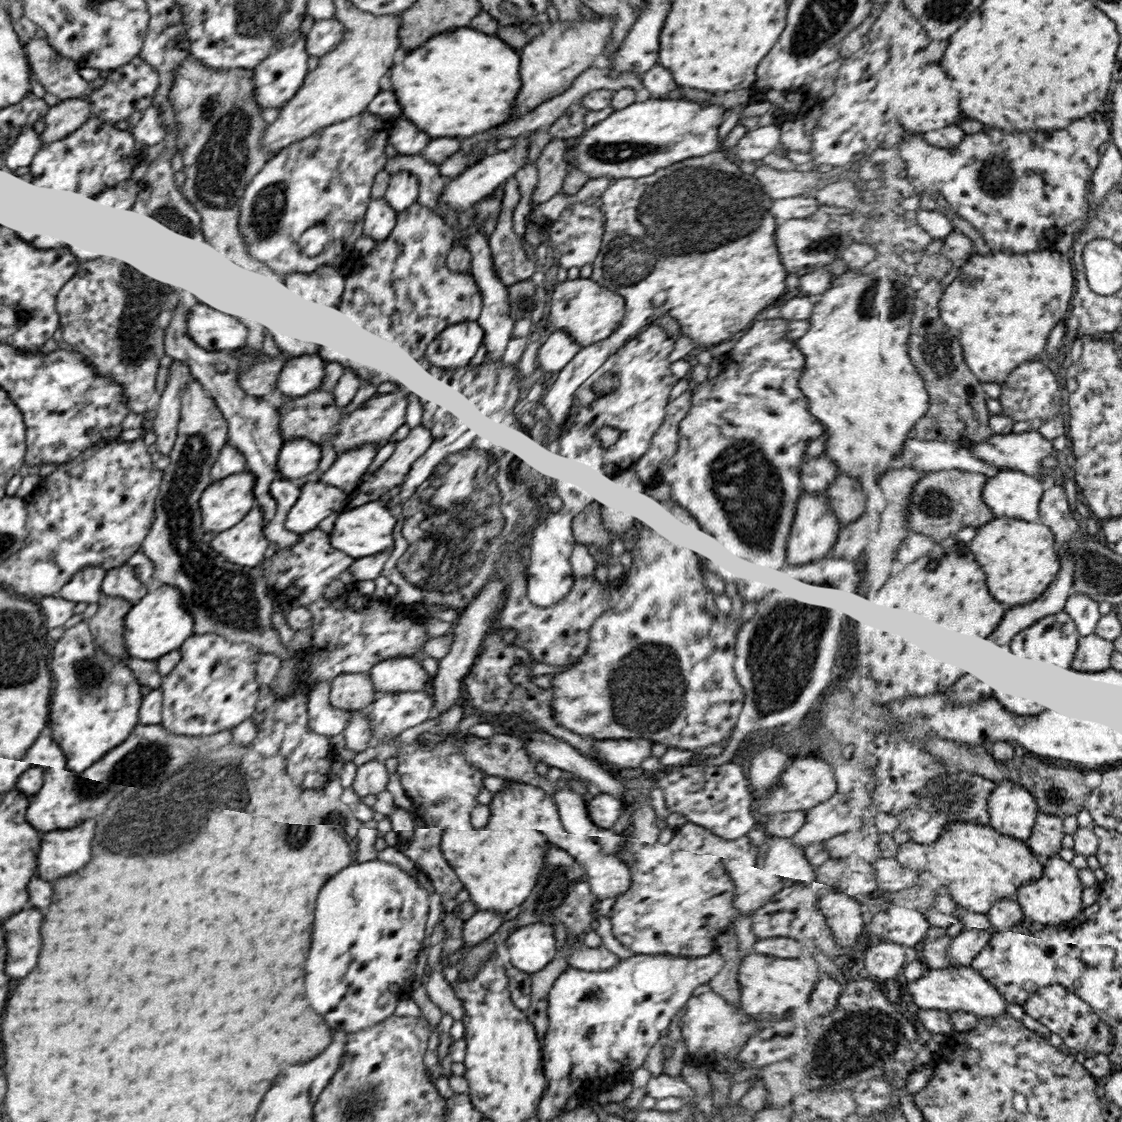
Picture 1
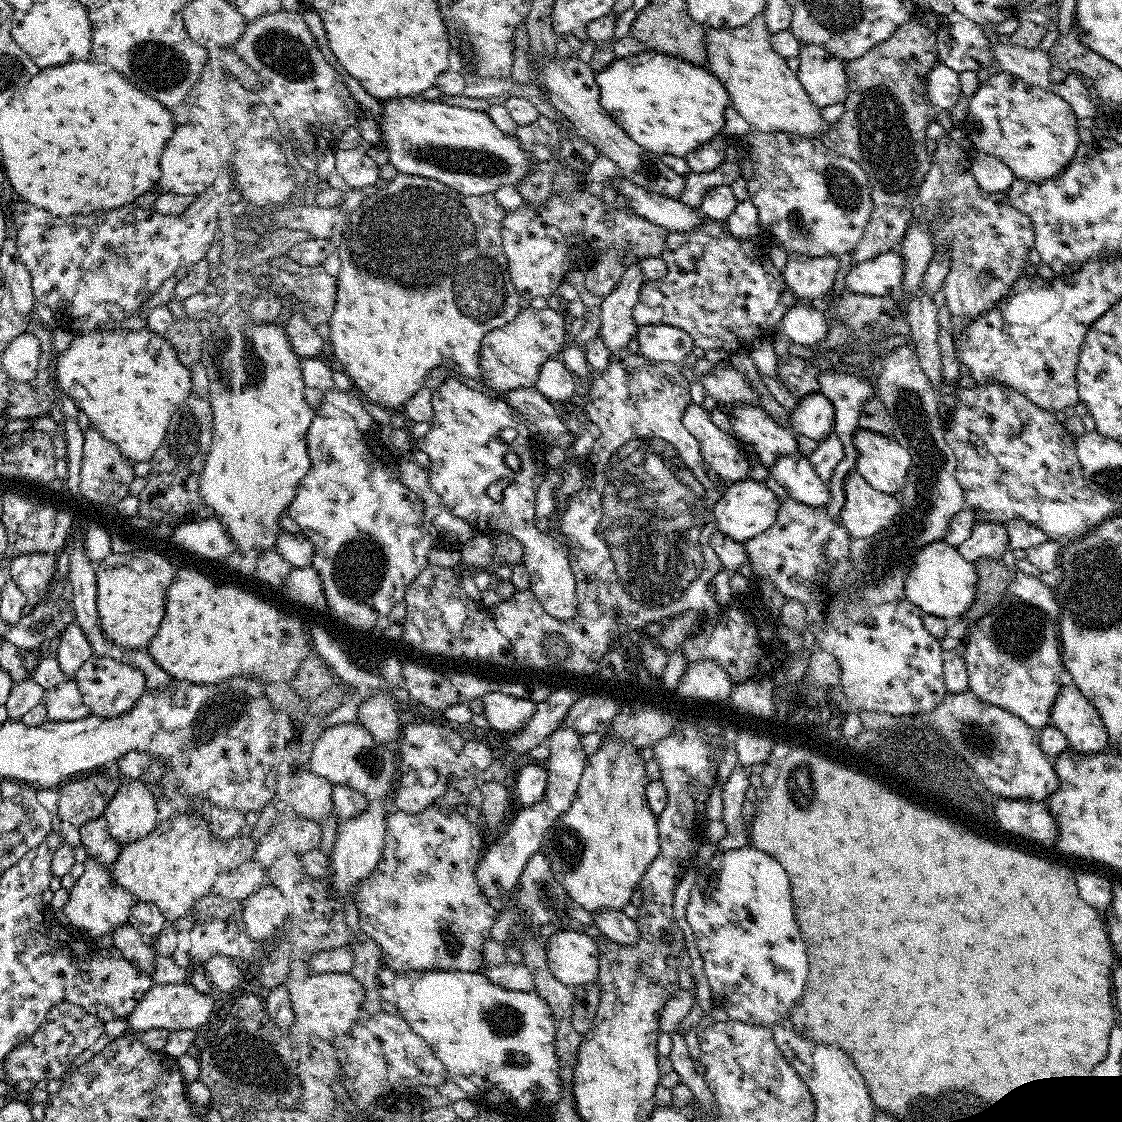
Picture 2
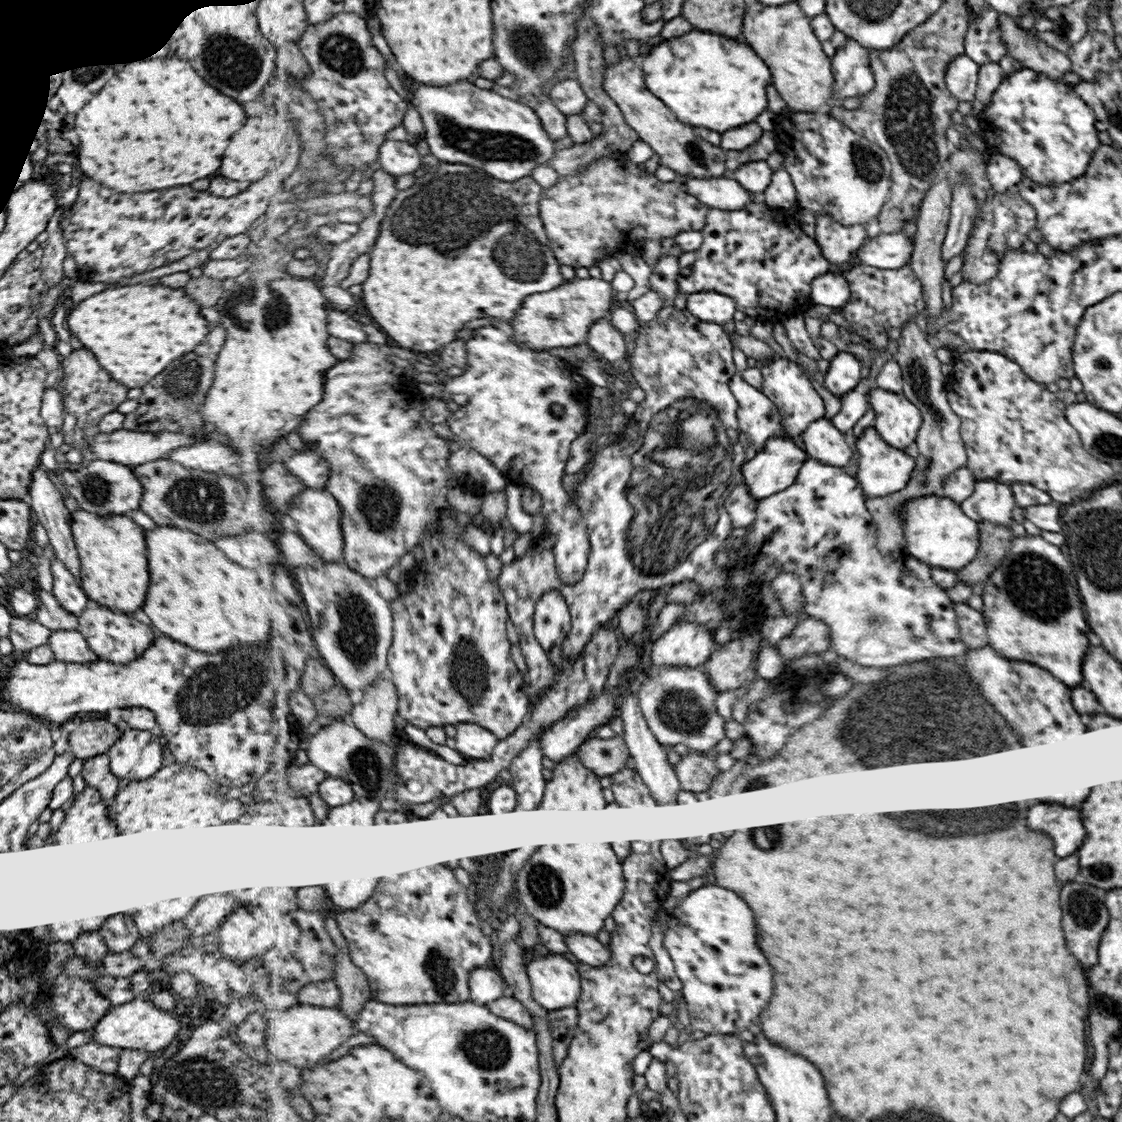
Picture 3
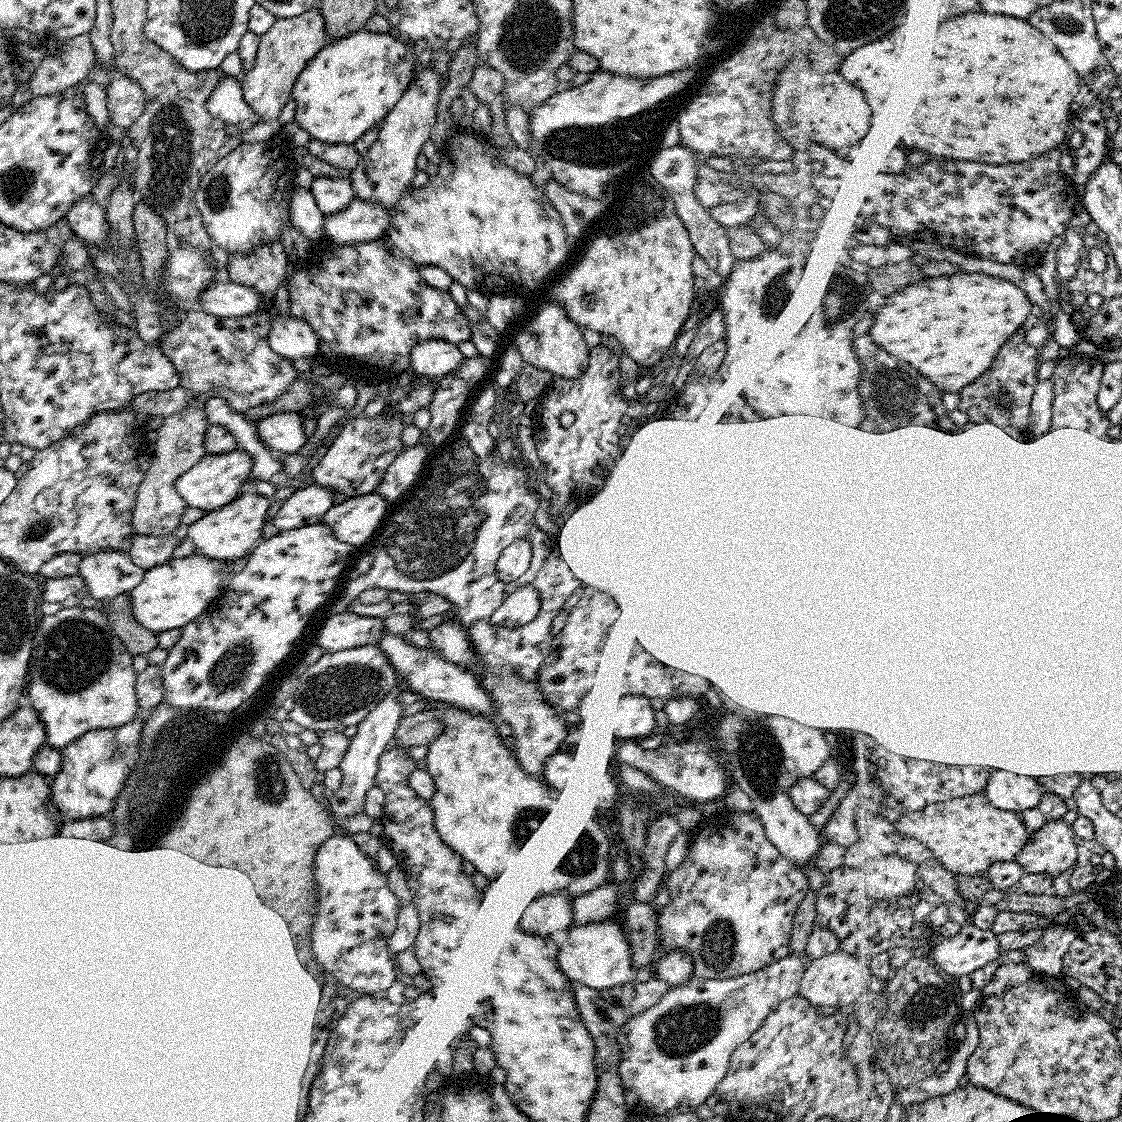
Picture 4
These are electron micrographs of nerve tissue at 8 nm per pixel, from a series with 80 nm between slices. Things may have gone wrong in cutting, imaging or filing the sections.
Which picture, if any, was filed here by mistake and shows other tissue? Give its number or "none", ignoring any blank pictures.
none

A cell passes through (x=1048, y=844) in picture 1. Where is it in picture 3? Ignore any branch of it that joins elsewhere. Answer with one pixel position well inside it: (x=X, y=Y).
(x=95, y=772)

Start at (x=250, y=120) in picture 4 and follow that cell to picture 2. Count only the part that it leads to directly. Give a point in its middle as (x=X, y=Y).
(x=826, y=79)

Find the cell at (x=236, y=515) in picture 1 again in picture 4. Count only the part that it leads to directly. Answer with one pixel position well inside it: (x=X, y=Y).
(x=210, y=486)

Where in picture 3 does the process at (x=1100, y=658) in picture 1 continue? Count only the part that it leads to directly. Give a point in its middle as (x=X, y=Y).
(x=66, y=647)

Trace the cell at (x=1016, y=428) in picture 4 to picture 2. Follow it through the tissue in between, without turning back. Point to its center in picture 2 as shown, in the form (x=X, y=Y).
(x=106, y=475)

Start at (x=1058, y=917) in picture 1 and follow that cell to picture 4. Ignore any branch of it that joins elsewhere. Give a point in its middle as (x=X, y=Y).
(x=1051, y=851)

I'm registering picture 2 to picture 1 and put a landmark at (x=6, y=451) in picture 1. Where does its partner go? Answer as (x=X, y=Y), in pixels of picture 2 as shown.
(x=1096, y=386)

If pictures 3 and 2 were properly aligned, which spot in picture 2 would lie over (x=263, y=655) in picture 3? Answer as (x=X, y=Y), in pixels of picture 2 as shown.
(x=263, y=668)

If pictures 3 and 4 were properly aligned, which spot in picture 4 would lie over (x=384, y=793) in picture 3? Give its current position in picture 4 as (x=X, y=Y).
(x=752, y=792)

